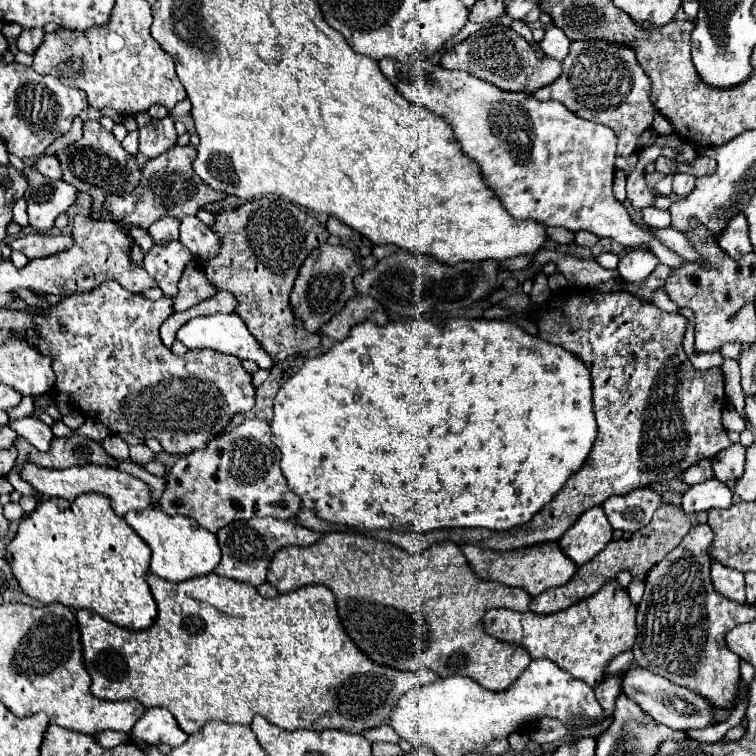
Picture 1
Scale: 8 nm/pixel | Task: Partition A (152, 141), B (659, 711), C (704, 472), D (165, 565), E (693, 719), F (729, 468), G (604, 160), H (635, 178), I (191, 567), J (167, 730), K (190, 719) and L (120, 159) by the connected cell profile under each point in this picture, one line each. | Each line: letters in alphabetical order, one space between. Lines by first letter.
A
B E
C
D I
F
G
H
J
K
L

